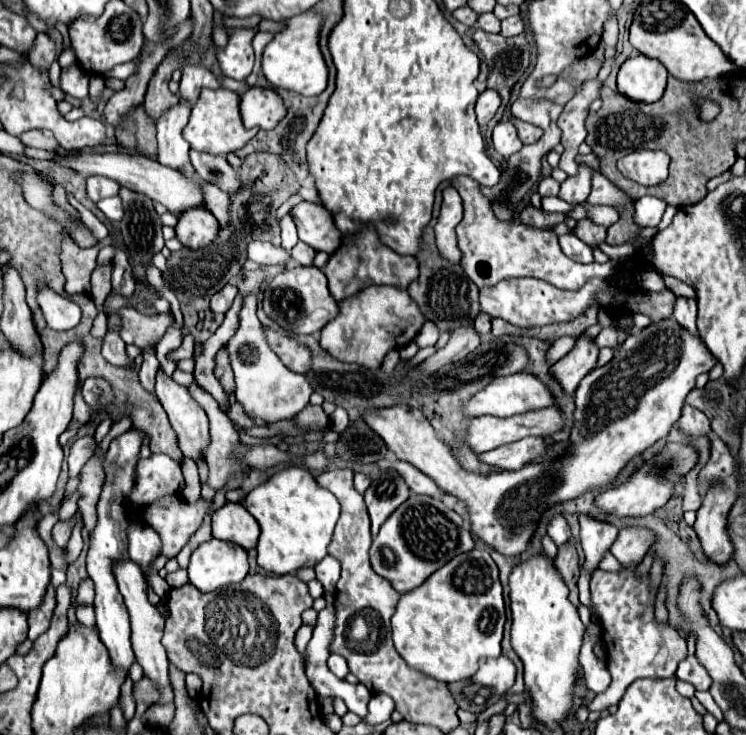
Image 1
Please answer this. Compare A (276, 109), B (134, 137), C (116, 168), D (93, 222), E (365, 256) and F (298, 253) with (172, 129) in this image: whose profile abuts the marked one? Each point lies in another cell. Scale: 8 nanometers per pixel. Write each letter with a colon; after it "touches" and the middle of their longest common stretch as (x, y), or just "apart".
A: apart
B: touches (156, 140)
C: touches (175, 169)
D: apart
E: apart
F: apart

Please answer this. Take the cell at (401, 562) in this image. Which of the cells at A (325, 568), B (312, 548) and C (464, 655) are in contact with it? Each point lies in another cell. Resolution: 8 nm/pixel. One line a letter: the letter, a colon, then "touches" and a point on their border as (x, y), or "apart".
A: apart
B: apart
C: touches (438, 569)

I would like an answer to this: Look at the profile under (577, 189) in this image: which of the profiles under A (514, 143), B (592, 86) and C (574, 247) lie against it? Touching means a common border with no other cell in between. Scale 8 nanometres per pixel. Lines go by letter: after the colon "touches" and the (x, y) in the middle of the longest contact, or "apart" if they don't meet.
A: apart
B: touches (578, 171)
C: apart

